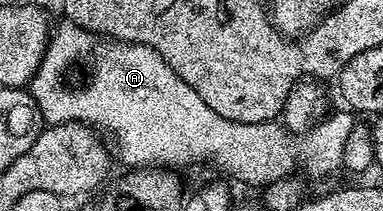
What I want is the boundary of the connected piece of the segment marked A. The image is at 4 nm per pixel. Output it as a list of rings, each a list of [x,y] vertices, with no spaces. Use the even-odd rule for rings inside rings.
[[[72,22],[64,23],[65,24],[59,25],[58,28],[56,25],[56,27],[52,29],[49,44],[45,47],[45,56],[41,59],[41,64],[38,66],[37,72],[34,74],[31,81],[33,100],[37,104],[38,110],[41,111],[41,119],[46,125],[72,124],[74,122],[78,124],[88,124],[90,128],[96,130],[98,133],[104,134],[110,141],[113,139],[114,142],[117,143],[117,152],[121,155],[122,162],[129,164],[125,166],[128,166],[130,169],[144,168],[146,166],[177,166],[173,164],[189,164],[193,160],[210,160],[211,163],[218,164],[221,168],[226,168],[231,175],[238,176],[238,178],[245,184],[262,184],[262,186],[268,186],[275,182],[279,182],[285,177],[292,177],[294,173],[297,172],[295,170],[300,164],[305,164],[306,170],[313,176],[325,176],[328,172],[333,172],[336,168],[340,169],[342,167],[341,159],[345,153],[347,138],[351,134],[351,130],[355,127],[355,120],[353,120],[355,119],[355,116],[352,111],[344,110],[345,112],[337,112],[334,116],[329,117],[326,115],[324,119],[312,129],[311,135],[308,137],[310,140],[307,141],[306,144],[301,141],[304,139],[290,134],[280,123],[277,122],[266,122],[263,124],[231,122],[227,118],[223,118],[223,114],[215,114],[215,110],[211,110],[211,106],[207,106],[207,102],[203,102],[203,98],[199,98],[199,94],[195,94],[195,90],[191,90],[191,86],[187,86],[187,82],[183,82],[183,78],[179,78],[179,74],[175,74],[175,70],[171,70],[171,66],[168,62],[151,46],[147,46],[146,44],[132,44],[126,40],[110,40],[108,38],[102,38],[93,35],[91,32],[85,31],[85,29],[79,27],[78,24]],[[73,60],[82,60],[83,63],[89,64],[89,81],[87,81],[82,88],[68,88],[68,86],[65,85],[65,71],[72,66]]]

